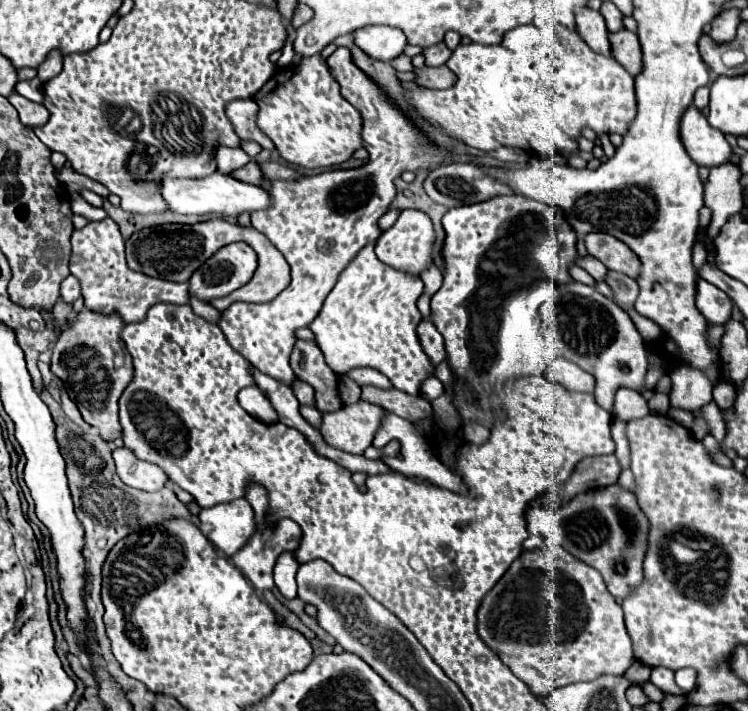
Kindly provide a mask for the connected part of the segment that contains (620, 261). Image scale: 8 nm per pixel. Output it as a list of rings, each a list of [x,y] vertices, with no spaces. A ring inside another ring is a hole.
[[[589,233],[585,235],[585,247],[591,257],[599,259],[609,271],[623,273],[631,279],[637,279],[641,273],[639,257],[617,237],[607,233]]]

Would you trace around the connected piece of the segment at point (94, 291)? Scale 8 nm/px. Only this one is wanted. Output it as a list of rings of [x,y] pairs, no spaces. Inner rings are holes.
[[[113,219],[91,221],[83,229],[75,229],[71,235],[71,273],[81,283],[81,295],[85,299],[85,307],[93,311],[117,311],[121,313],[125,323],[141,321],[149,307],[155,303],[171,303],[174,305],[188,304],[190,300],[189,283],[175,283],[165,279],[155,279],[137,271],[131,271],[125,261],[123,237],[119,225]]]

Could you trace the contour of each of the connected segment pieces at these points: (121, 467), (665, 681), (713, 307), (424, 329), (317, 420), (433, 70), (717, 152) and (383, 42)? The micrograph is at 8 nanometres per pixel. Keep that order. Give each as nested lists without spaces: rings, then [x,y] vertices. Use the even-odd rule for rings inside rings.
[[[123,447],[113,449],[113,459],[117,465],[117,475],[129,487],[135,487],[141,491],[159,491],[169,481],[163,469],[159,469],[153,463],[137,459],[129,449],[123,449]]]
[[[653,667],[651,669],[651,677],[649,681],[653,685],[657,685],[663,693],[673,693],[673,695],[683,695],[683,691],[679,691],[679,687],[673,681],[673,671],[665,669],[665,667]]]
[[[697,279],[697,309],[709,323],[725,323],[731,317],[731,299],[705,279]]]
[[[421,295],[417,301],[417,307],[421,311],[421,323],[417,325],[417,335],[421,341],[421,347],[425,355],[431,359],[433,365],[439,365],[445,361],[445,349],[443,349],[443,337],[431,323],[431,313],[429,313],[429,297]]]
[[[300,406],[300,413],[303,418],[313,427],[319,429],[322,422],[322,413],[313,406]]]
[[[423,67],[423,69],[415,69],[417,73],[417,83],[427,87],[427,89],[449,89],[451,85],[455,85],[457,77],[455,73],[451,73],[449,67]]]
[[[693,105],[683,115],[681,125],[681,137],[687,153],[693,157],[693,161],[699,167],[719,167],[731,161],[731,145],[727,143],[725,135],[711,127],[701,111],[697,111]]]
[[[371,25],[357,29],[353,33],[355,43],[369,55],[379,61],[393,61],[395,57],[403,55],[403,49],[407,47],[407,37],[401,29],[395,27],[383,27],[383,25]]]

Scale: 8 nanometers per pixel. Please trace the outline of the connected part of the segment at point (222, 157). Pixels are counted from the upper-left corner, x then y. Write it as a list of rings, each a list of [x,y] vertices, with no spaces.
[[[217,149],[217,165],[221,173],[233,173],[241,167],[245,167],[251,161],[251,157],[243,149]]]

